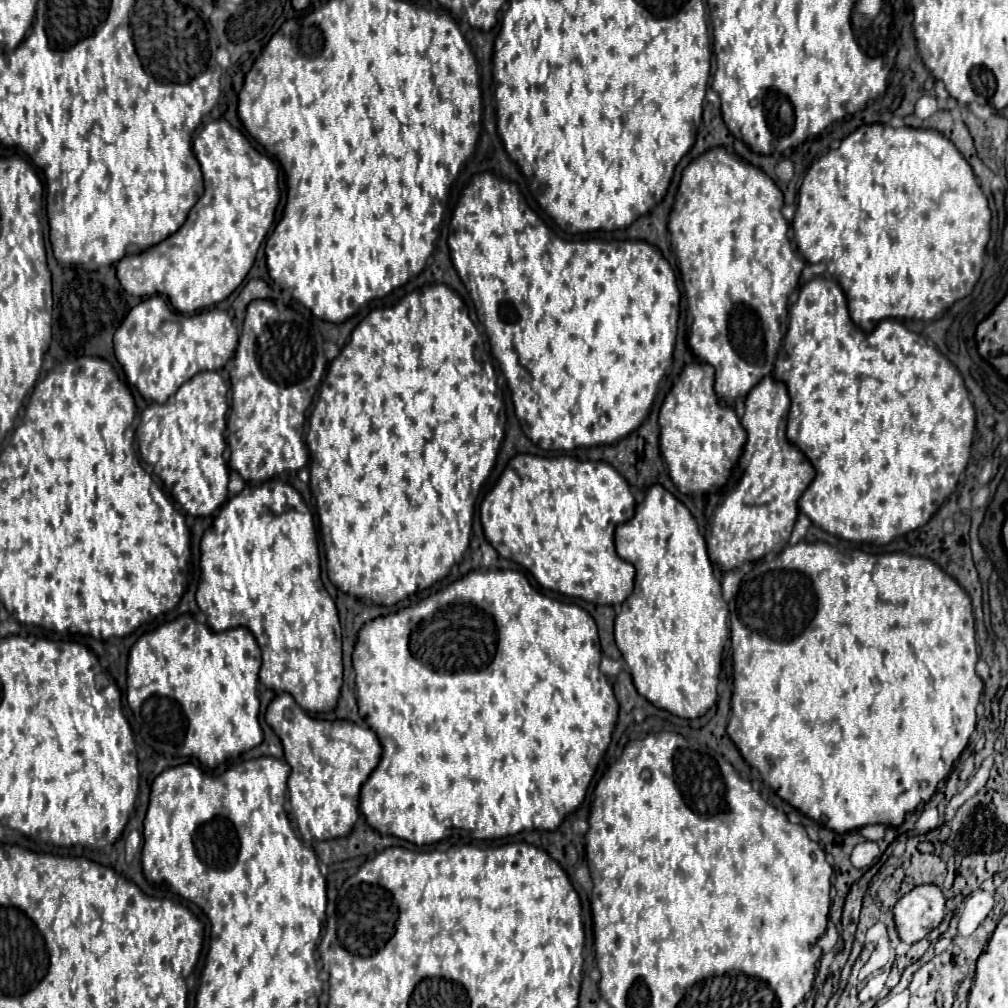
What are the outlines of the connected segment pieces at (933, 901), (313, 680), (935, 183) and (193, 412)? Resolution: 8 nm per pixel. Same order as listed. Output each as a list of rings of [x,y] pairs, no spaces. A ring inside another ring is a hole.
[[[936,884],[912,888],[894,906],[894,924],[902,942],[914,944],[934,930],[944,918],[944,896]]]
[[[270,478],[260,484],[246,484],[246,488],[232,496],[218,512],[214,518],[212,526],[204,532],[202,542],[200,542],[200,582],[196,590],[196,602],[200,610],[204,612],[208,626],[212,630],[228,630],[232,626],[248,626],[252,630],[260,650],[262,650],[262,664],[264,664],[264,678],[260,680],[264,686],[268,686],[274,692],[290,692],[298,706],[308,710],[308,712],[328,712],[336,706],[340,698],[340,686],[342,686],[342,632],[340,632],[340,620],[336,612],[336,604],[326,592],[322,580],[320,580],[320,556],[318,556],[318,542],[316,542],[316,530],[314,530],[314,520],[304,504],[302,496],[288,484],[278,478]]]
[[[862,124],[860,128],[850,132],[842,140],[840,148],[828,150],[808,168],[802,180],[802,186],[798,190],[798,206],[792,220],[792,228],[794,228],[794,240],[798,246],[798,252],[810,264],[818,264],[818,262],[826,264],[828,274],[836,278],[836,282],[844,290],[850,318],[856,322],[856,326],[868,332],[868,330],[874,330],[876,322],[884,318],[898,318],[904,322],[934,320],[944,310],[948,310],[948,306],[952,306],[956,300],[968,296],[972,292],[972,286],[978,282],[982,266],[984,266],[984,250],[990,238],[990,218],[992,214],[988,208],[988,200],[982,194],[972,174],[972,168],[968,166],[968,162],[964,162],[964,158],[960,158],[960,152],[956,150],[956,146],[952,146],[952,142],[948,142],[948,138],[944,138],[938,130],[924,130],[924,128],[920,130],[920,128],[910,128],[910,126],[892,128],[886,124]]]
[[[198,372],[168,402],[150,404],[136,429],[142,460],[152,464],[162,480],[168,480],[174,500],[192,516],[210,516],[228,498],[228,466],[224,462],[226,394],[228,384],[218,372]]]

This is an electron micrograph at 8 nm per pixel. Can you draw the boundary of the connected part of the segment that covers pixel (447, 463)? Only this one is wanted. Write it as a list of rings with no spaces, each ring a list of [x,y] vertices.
[[[432,284],[432,286],[424,286],[420,290],[414,290],[410,294],[406,294],[404,298],[400,298],[398,304],[390,306],[390,308],[376,308],[372,310],[354,330],[352,330],[352,336],[350,336],[350,342],[340,350],[340,354],[330,362],[328,370],[326,370],[326,378],[322,380],[322,386],[320,386],[320,396],[318,396],[318,402],[308,418],[308,434],[306,434],[306,446],[308,446],[308,452],[310,452],[310,488],[312,488],[312,494],[316,496],[316,510],[318,510],[318,520],[320,520],[320,532],[322,532],[322,542],[324,542],[324,532],[326,532],[326,560],[328,560],[328,578],[332,580],[332,584],[336,584],[342,592],[348,592],[348,594],[354,594],[358,598],[370,598],[374,604],[384,604],[384,606],[392,606],[400,600],[404,600],[406,596],[410,594],[416,594],[428,586],[432,586],[436,580],[444,578],[450,568],[454,564],[458,564],[470,544],[470,532],[472,532],[472,518],[470,518],[470,512],[474,512],[474,504],[476,504],[476,498],[480,494],[480,488],[482,484],[488,480],[492,468],[494,468],[494,462],[496,462],[496,454],[498,454],[498,448],[500,448],[500,442],[504,438],[504,422],[506,422],[506,414],[504,414],[504,402],[502,402],[502,394],[496,386],[496,374],[492,368],[482,368],[482,364],[476,360],[474,356],[474,346],[480,338],[480,332],[478,328],[474,326],[474,322],[470,320],[468,316],[468,308],[466,304],[462,302],[462,298],[458,296],[456,290],[444,286],[444,284]]]

